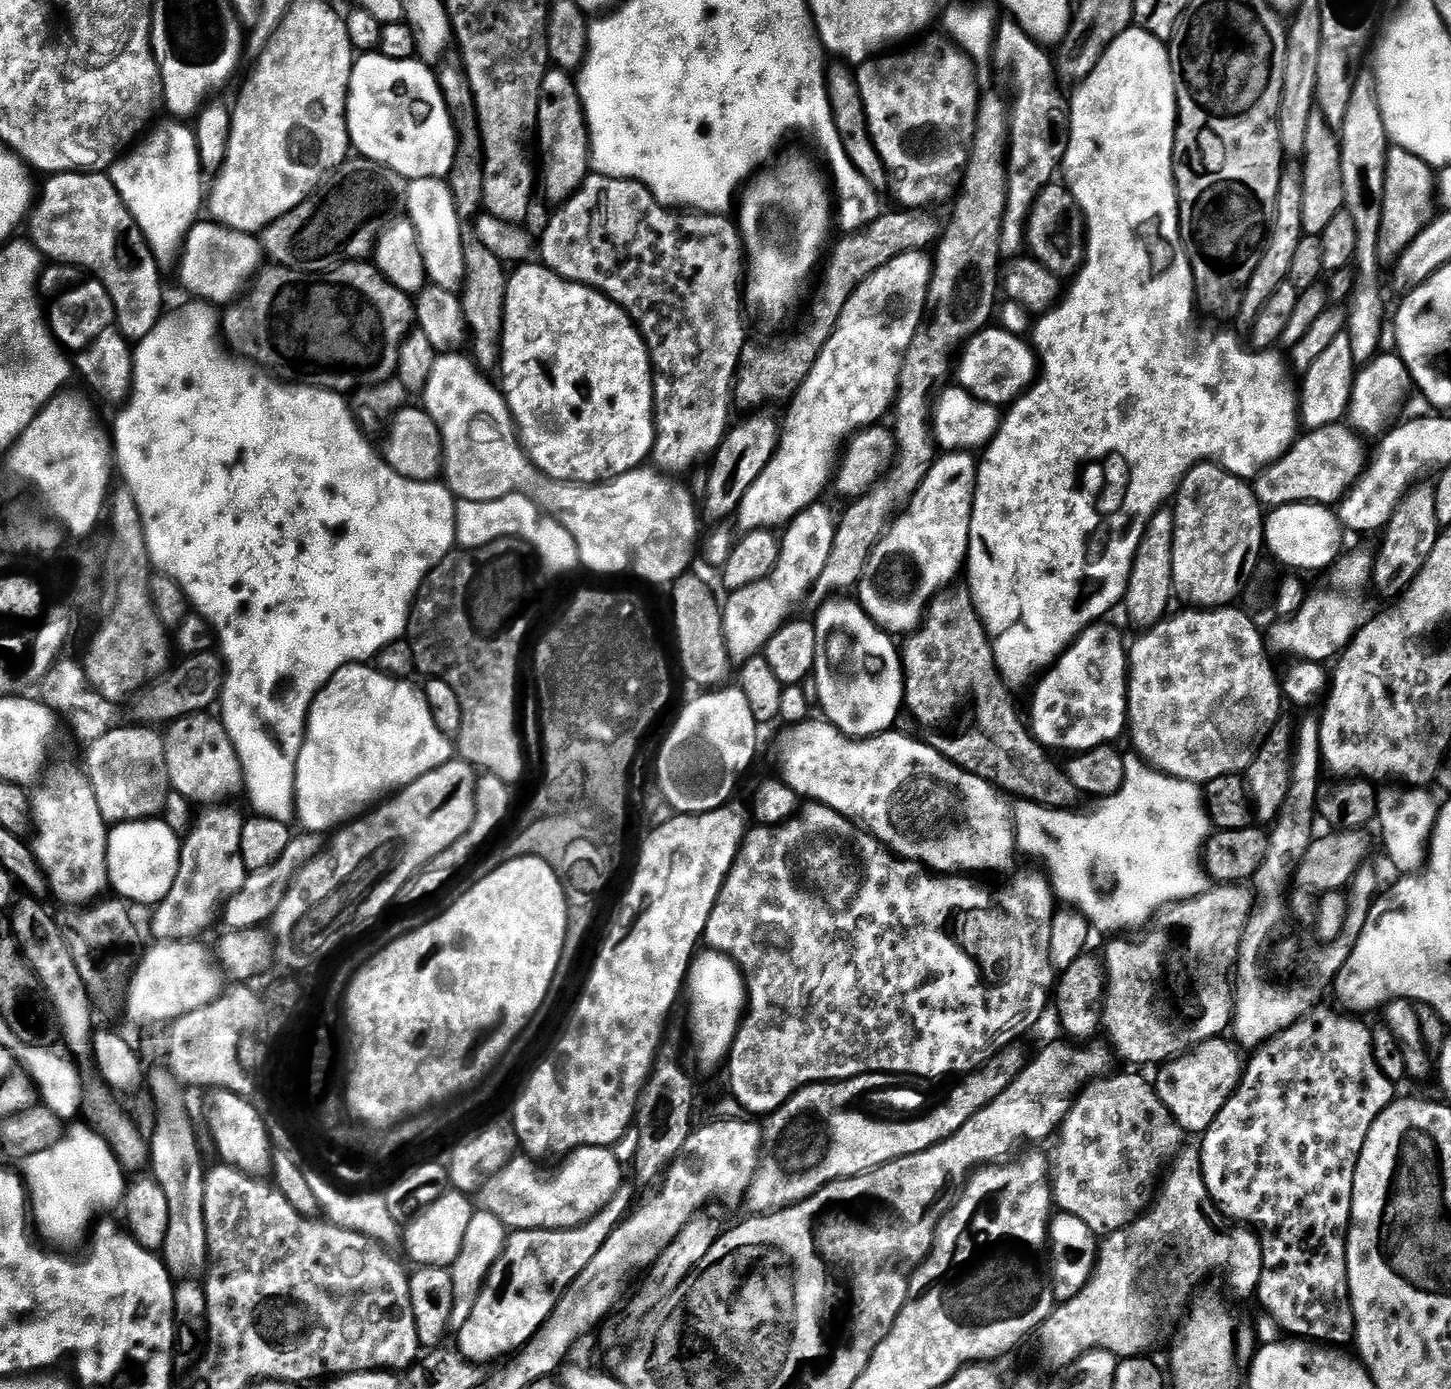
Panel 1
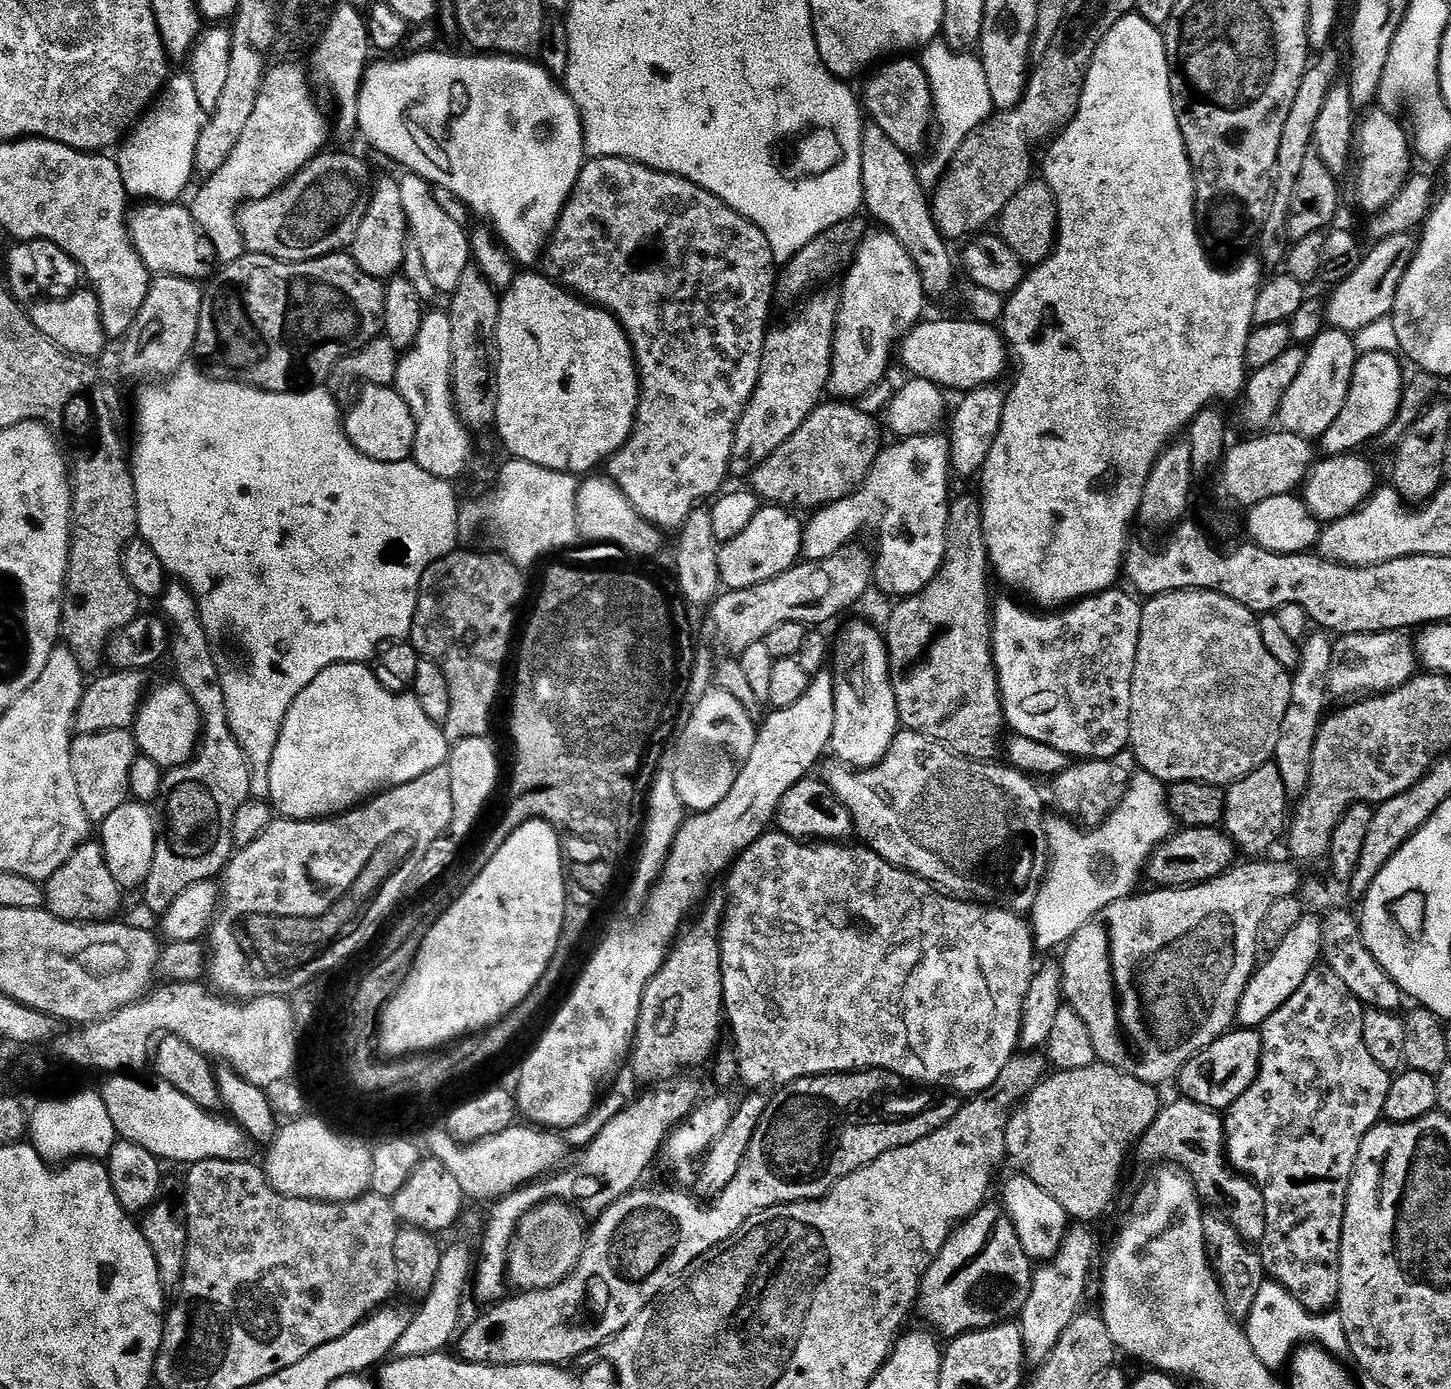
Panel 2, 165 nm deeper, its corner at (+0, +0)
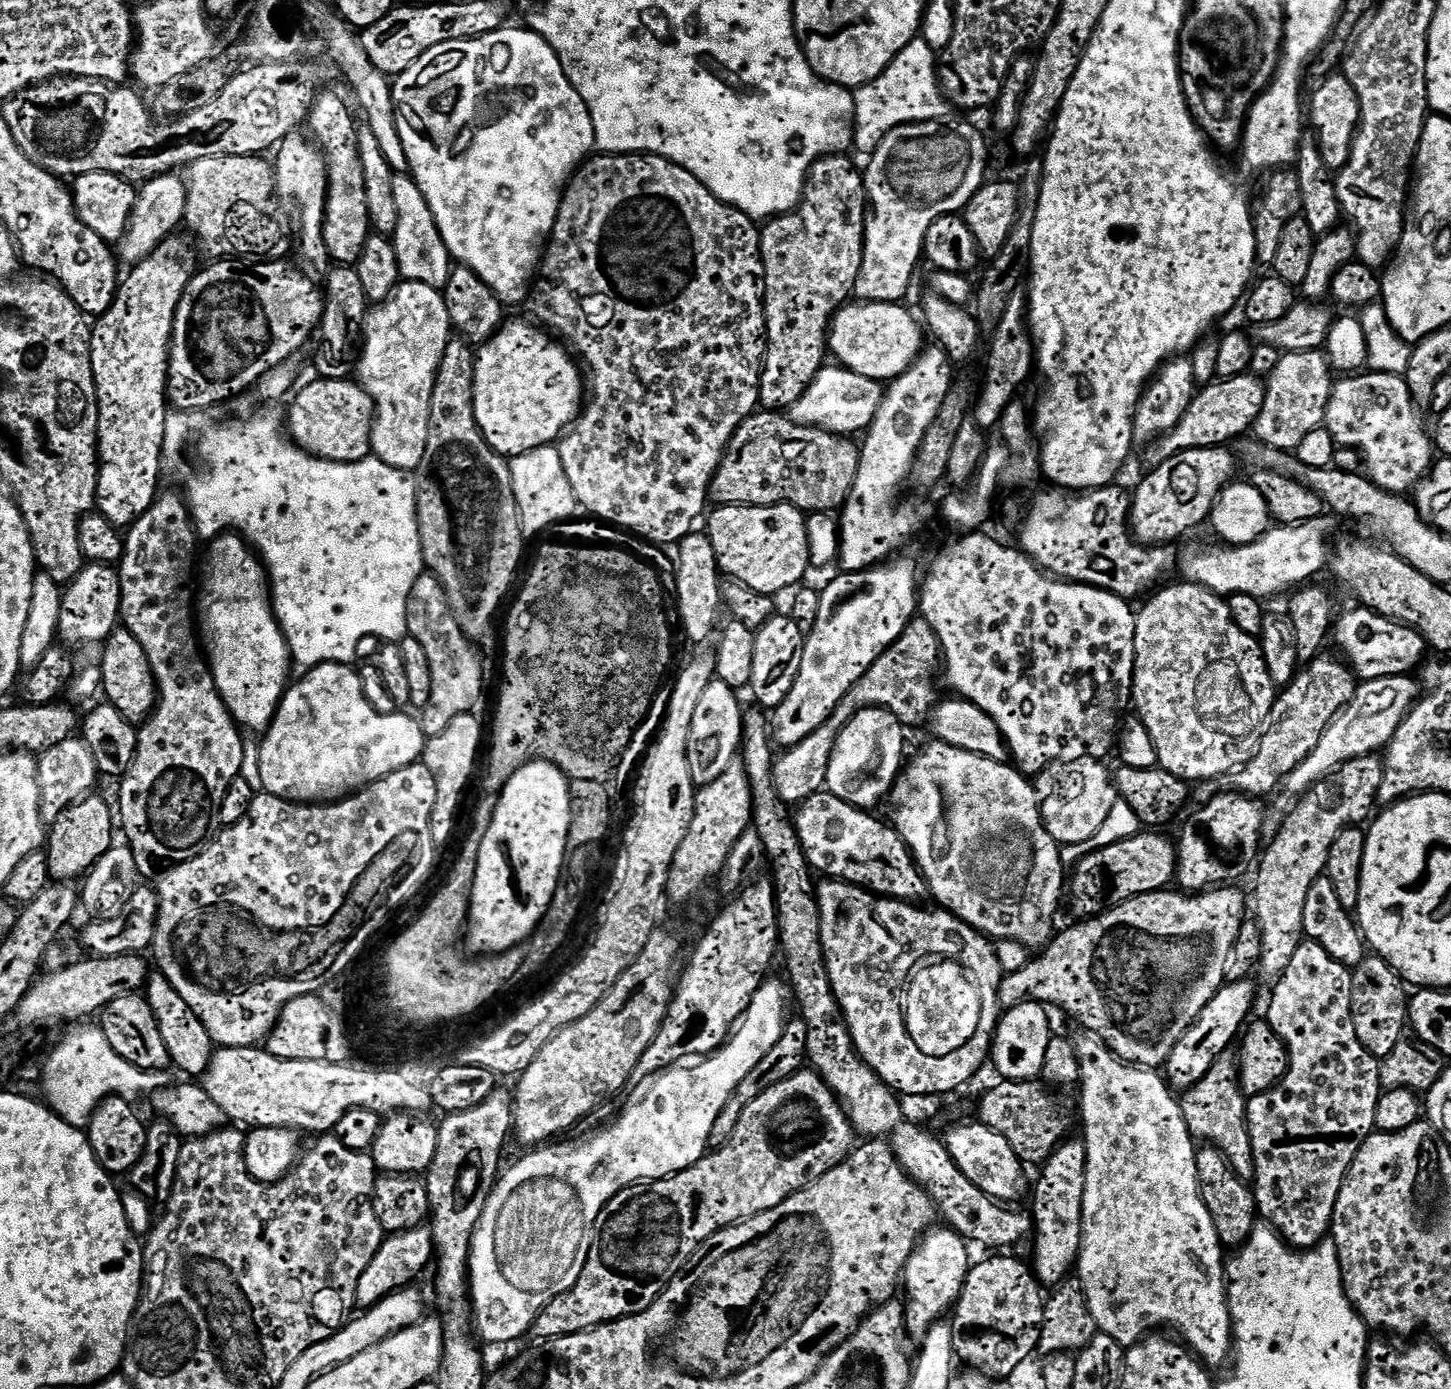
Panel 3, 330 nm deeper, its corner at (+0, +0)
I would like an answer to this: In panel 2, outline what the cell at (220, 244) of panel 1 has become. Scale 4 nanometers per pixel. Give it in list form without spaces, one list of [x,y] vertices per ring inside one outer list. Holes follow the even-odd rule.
[[[140,202],[128,209],[128,233],[149,272],[156,276],[181,276],[204,282],[213,275],[214,249],[204,231],[196,225],[191,207],[183,203]]]

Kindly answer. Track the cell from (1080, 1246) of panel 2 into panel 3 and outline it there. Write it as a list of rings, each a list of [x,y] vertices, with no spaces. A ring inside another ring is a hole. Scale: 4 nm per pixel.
[[[1081,1139],[1076,1141],[1065,1141],[1056,1148],[1048,1157],[1046,1163],[1039,1169],[1040,1181],[1035,1181],[1032,1196],[1032,1208],[1030,1215],[1034,1221],[1034,1241],[1036,1240],[1036,1264],[1034,1271],[1037,1280],[1041,1285],[1059,1286],[1063,1285],[1068,1275],[1073,1275],[1074,1269],[1078,1264],[1081,1245],[1084,1243],[1084,1187],[1086,1186],[1085,1178],[1086,1150]]]

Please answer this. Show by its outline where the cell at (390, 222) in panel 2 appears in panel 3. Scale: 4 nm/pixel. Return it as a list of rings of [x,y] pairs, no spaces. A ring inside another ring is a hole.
[[[324,90],[317,95],[312,111],[308,113],[306,128],[311,139],[320,145],[320,151],[328,163],[328,205],[324,215],[326,250],[337,265],[355,266],[359,264],[374,229],[368,213],[366,178],[358,150],[358,120],[356,124],[347,102],[334,91]]]

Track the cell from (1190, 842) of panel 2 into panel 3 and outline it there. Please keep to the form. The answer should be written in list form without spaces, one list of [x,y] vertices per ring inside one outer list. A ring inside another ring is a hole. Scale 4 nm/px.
[[[1144,830],[1110,846],[1089,851],[1076,866],[1070,878],[1068,899],[1075,919],[1092,919],[1110,908],[1116,908],[1130,897],[1167,889],[1175,879],[1178,850],[1162,832]]]

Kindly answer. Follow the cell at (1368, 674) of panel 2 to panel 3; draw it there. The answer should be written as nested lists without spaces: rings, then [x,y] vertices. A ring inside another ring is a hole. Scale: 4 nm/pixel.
[[[1328,654],[1317,656],[1307,666],[1301,667],[1291,683],[1277,695],[1270,723],[1263,729],[1255,755],[1249,764],[1230,777],[1235,791],[1253,798],[1264,798],[1267,792],[1279,789],[1285,776],[1318,746],[1334,716],[1354,698],[1358,685],[1358,677],[1352,668],[1343,659],[1337,659],[1331,660]]]

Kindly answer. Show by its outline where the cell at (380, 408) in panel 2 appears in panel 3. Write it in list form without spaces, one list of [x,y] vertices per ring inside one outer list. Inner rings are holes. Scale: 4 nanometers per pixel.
[[[316,378],[313,381],[313,384],[306,385],[300,393],[299,391],[295,393],[296,401],[293,402],[292,409],[286,412],[286,428],[291,439],[311,456],[320,456],[324,460],[349,464],[369,459],[373,455],[372,427],[376,422],[376,401],[372,395],[352,378],[347,380]]]

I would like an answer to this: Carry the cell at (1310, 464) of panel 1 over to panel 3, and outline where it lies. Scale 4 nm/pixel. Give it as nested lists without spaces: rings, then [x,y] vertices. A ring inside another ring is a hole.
[[[1227,447],[1186,450],[1155,465],[1132,496],[1130,528],[1145,546],[1168,546],[1211,517],[1224,489],[1237,479],[1236,460]]]

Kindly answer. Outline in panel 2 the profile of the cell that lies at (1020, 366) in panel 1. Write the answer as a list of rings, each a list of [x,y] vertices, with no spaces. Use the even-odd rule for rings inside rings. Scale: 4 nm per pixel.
[[[928,320],[908,331],[898,344],[898,360],[917,380],[929,380],[941,390],[953,388],[957,394],[992,386],[1008,368],[1010,349],[1001,333],[991,324],[966,320]]]

